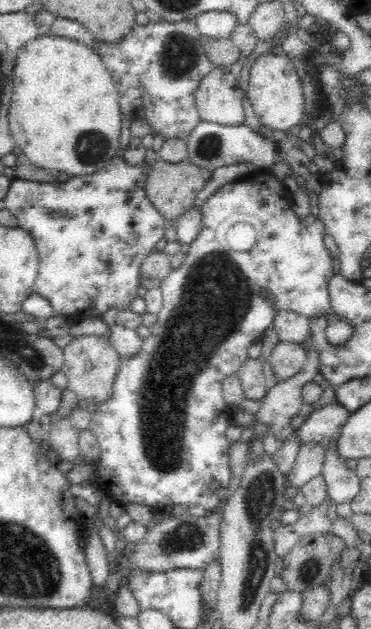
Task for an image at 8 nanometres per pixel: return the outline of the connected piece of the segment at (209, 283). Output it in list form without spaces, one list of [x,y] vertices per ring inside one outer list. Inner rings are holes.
[[[230,182],[217,190],[212,196],[206,200],[206,203],[201,208],[203,230],[199,232],[198,236],[189,245],[184,262],[178,267],[173,268],[172,272],[167,276],[166,280],[162,282],[161,294],[163,298],[162,308],[157,314],[156,322],[151,326],[151,336],[143,339],[143,344],[140,350],[131,357],[123,358],[119,371],[117,372],[113,393],[110,400],[97,405],[96,410],[91,413],[91,421],[89,430],[96,435],[101,453],[99,459],[94,464],[94,476],[96,477],[95,486],[102,489],[102,493],[110,501],[116,501],[122,505],[132,503],[148,506],[151,512],[162,513],[168,512],[168,507],[182,505],[183,507],[191,507],[198,505],[208,512],[213,512],[221,508],[224,500],[226,500],[227,492],[229,491],[229,484],[231,481],[230,463],[229,463],[229,448],[231,443],[226,439],[227,429],[231,426],[231,412],[232,408],[225,401],[223,397],[222,382],[228,379],[229,376],[235,372],[249,359],[248,348],[255,342],[261,341],[265,335],[264,330],[272,324],[275,313],[278,310],[288,310],[297,312],[300,315],[312,317],[324,317],[326,319],[326,340],[330,345],[333,345],[338,350],[341,350],[344,345],[349,343],[353,336],[354,324],[350,322],[349,318],[344,315],[336,314],[331,309],[329,303],[329,281],[334,275],[334,267],[332,267],[332,256],[325,248],[324,235],[325,227],[319,218],[308,216],[301,222],[294,214],[293,210],[293,196],[292,193],[285,187],[282,188],[282,194],[278,192],[276,202],[272,204],[262,204],[260,198],[262,186],[260,184],[250,184],[250,182]],[[238,222],[246,222],[252,224],[256,230],[256,244],[246,252],[234,252],[232,248],[228,250],[228,242],[226,242],[226,234],[228,228],[238,224]],[[266,288],[268,292],[274,295],[274,302],[276,304],[270,305],[264,298],[260,297],[260,290]]]

